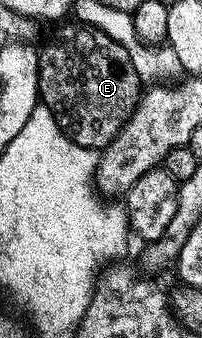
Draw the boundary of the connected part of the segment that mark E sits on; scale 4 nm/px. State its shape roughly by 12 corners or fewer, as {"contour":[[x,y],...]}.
{"contour":[[61,28],[37,57],[40,103],[103,150],[143,81],[97,28]]}

